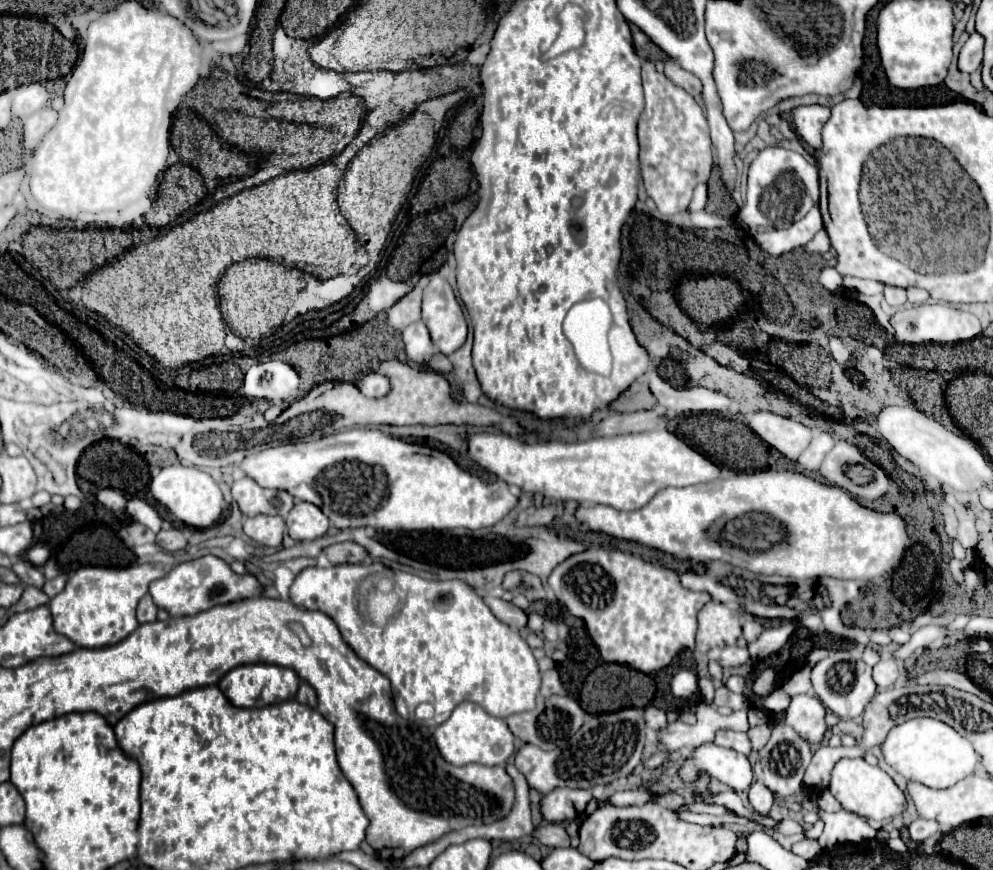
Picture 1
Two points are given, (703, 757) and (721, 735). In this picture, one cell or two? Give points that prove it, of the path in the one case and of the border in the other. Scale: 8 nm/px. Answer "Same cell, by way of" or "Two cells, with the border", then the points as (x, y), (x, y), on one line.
Two cells, with the border (713, 742), (714, 744), (716, 744), (716, 746), (737, 750), (738, 752), (745, 754), (747, 757), (750, 757)

